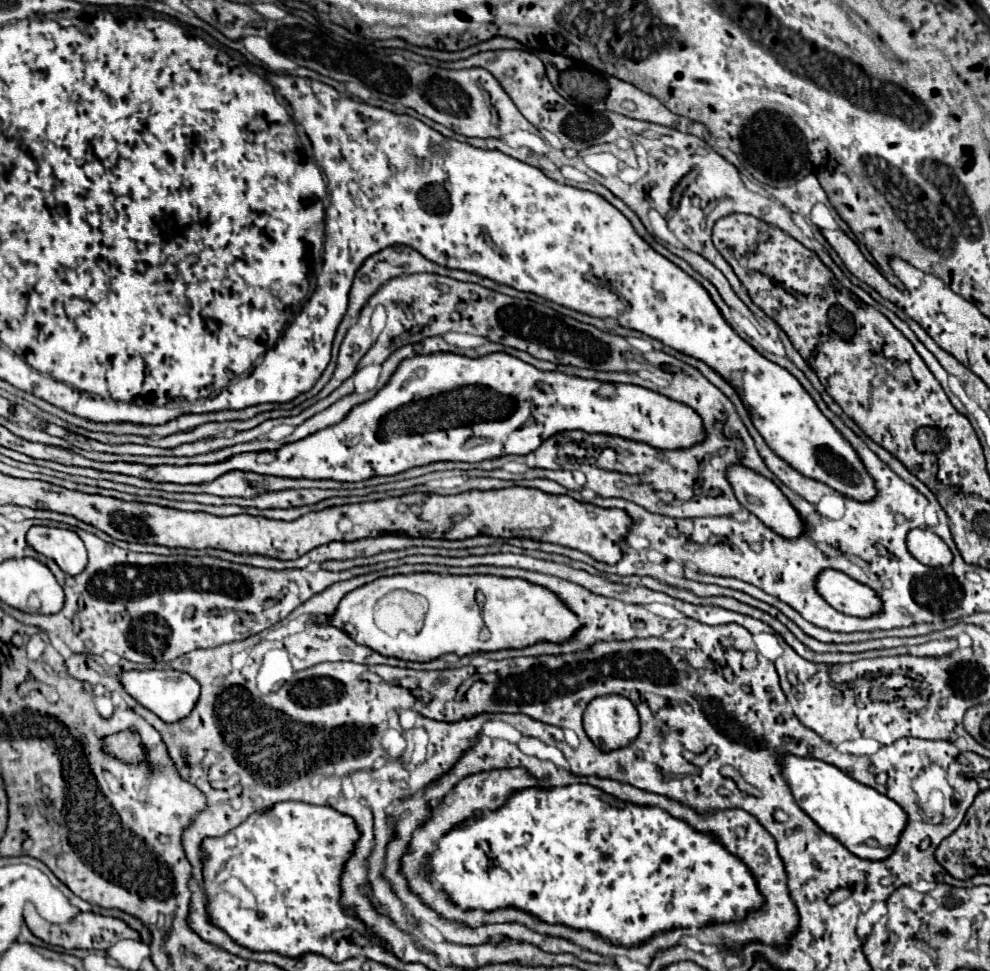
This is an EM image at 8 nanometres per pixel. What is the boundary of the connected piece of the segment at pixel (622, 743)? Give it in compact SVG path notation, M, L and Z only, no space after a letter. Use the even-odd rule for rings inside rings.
M624 696L594 698L584 712L584 730L602 752L620 750L630 746L640 732L638 712Z

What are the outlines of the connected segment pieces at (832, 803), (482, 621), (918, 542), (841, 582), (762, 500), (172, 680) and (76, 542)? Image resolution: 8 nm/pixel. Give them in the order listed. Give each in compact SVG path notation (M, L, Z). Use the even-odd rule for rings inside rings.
M784 756L784 778L790 784L790 790L798 806L830 836L842 842L854 856L862 860L886 860L892 856L900 834L906 828L906 812L888 796L876 792L870 786L864 786L852 780L848 774L838 770L832 764L814 758Z
M432 572L388 576L364 584L342 598L336 612L326 616L322 624L344 630L356 644L368 646L382 656L392 656L410 662L430 662L446 654L468 656L474 652L496 650L520 650L538 642L564 644L574 638L582 628L580 618L562 602L552 590L532 584L522 578L500 578L488 574L476 576L440 576ZM404 588L424 596L430 604L424 628L416 636L384 636L376 624L372 624L372 608L380 596ZM482 630L490 632L488 640L480 640Z
M912 530L908 534L908 550L926 566L950 566L954 560L950 548L932 530Z
M824 570L816 582L822 598L842 614L872 618L882 612L882 598L866 584L860 584L838 570Z
M732 466L732 468L728 468L728 482L732 484L738 502L748 512L752 512L758 520L762 520L770 530L774 530L778 536L782 536L784 540L796 540L798 536L804 534L804 520L800 518L798 510L790 504L790 500L782 494L782 490L772 480L768 480L744 466Z
M130 670L130 672L124 672L120 676L122 684L124 684L124 690L134 698L138 700L144 708L152 710L158 718L162 718L164 722L180 722L184 720L192 710L194 706L198 704L198 698L200 698L200 684L186 672L178 672L178 670Z
M32 526L26 532L26 542L38 554L54 560L66 574L80 574L86 566L86 548L80 536L64 528Z

